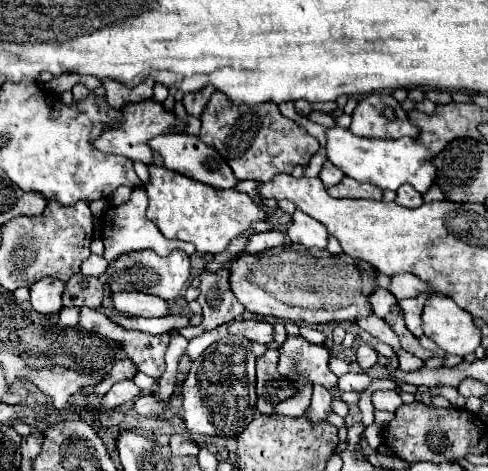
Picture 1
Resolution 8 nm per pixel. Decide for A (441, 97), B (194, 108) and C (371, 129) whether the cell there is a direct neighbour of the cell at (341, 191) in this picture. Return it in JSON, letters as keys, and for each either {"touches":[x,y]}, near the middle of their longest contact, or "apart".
{"A":"apart","B":"apart","C":"apart"}

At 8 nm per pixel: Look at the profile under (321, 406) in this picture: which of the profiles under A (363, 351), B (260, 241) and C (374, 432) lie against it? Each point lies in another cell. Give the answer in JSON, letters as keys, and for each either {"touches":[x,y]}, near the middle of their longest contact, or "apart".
{"A":"apart","B":"apart","C":"apart"}

